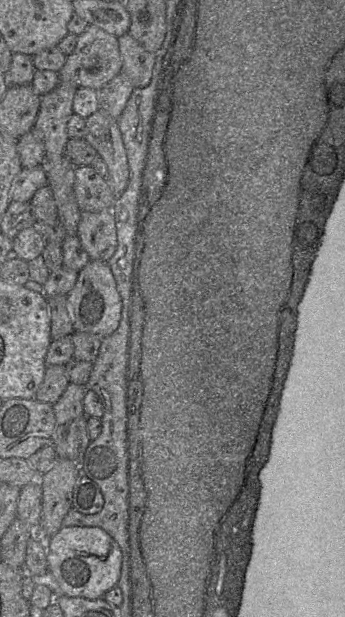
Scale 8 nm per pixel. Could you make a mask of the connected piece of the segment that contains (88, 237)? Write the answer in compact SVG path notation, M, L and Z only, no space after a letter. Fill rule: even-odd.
M112 209L81 212L77 235L90 260L108 262L117 249Z

